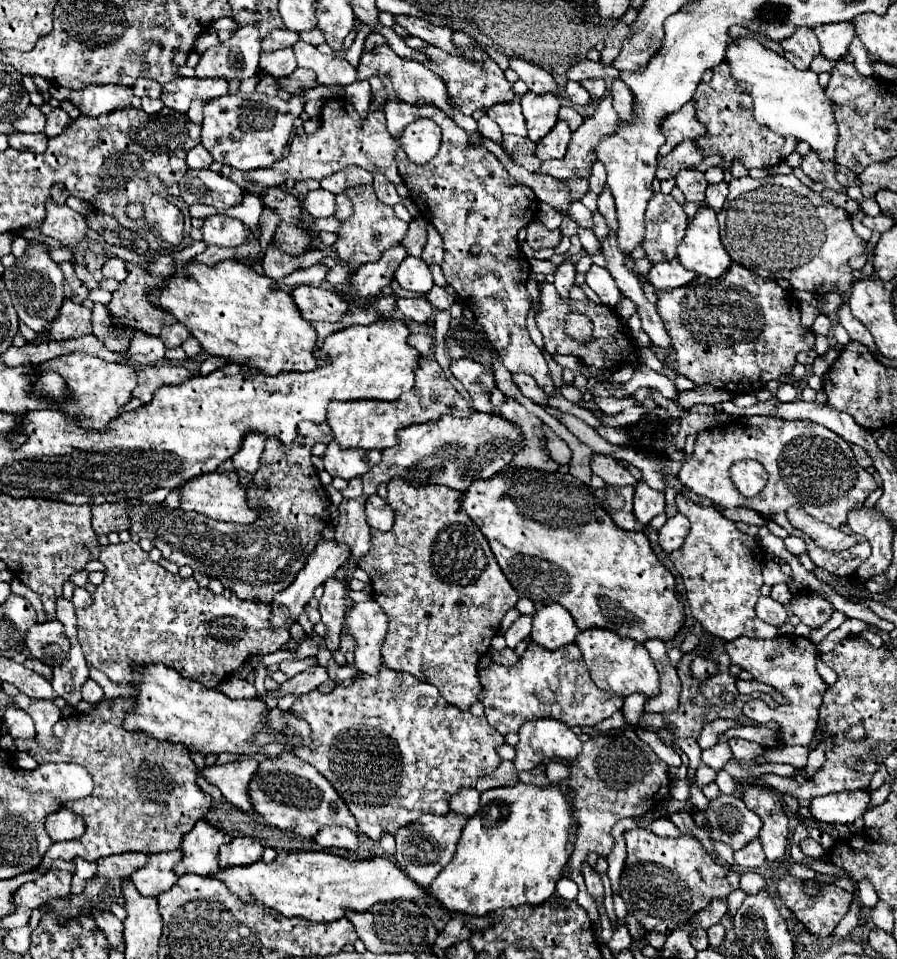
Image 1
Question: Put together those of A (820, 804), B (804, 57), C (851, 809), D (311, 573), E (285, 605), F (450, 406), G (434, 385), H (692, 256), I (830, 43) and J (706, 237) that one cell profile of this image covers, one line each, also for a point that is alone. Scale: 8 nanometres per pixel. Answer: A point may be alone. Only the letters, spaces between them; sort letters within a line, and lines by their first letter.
A C
B
D E
F G
H J
I

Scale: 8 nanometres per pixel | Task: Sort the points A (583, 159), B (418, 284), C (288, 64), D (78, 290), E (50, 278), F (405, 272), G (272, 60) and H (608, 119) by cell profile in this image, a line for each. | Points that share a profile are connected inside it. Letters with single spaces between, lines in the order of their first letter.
A H
B F
C G
D
E

